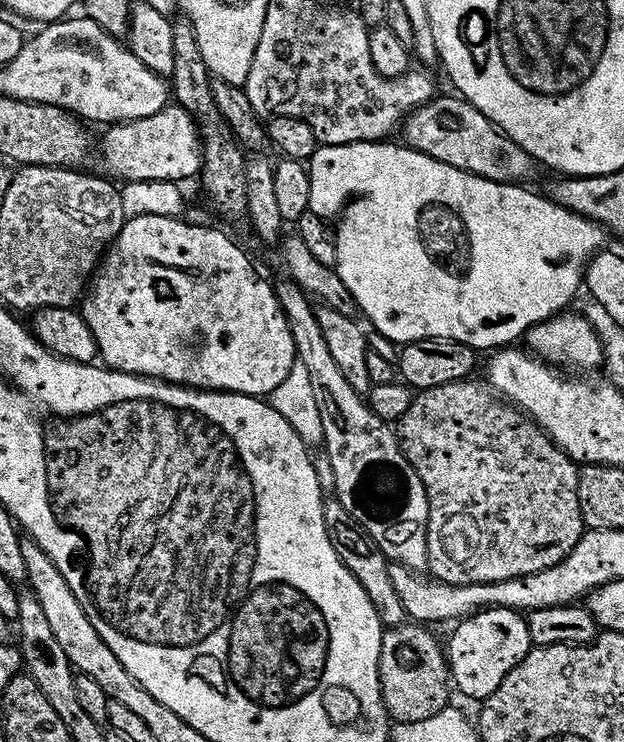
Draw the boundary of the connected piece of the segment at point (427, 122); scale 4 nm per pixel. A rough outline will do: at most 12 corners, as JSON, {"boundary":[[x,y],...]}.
{"boundary":[[443,98],[407,117],[407,143],[501,182],[542,173],[494,122]]}

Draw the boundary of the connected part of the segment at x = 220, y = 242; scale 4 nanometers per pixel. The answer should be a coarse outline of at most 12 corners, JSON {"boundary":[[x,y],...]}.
{"boundary":[[134,217],[82,304],[103,363],[268,398],[298,361],[227,231]]}

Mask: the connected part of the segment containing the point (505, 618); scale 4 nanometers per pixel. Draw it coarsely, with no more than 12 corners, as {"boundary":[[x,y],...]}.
{"boundary":[[521,613],[455,625],[450,676],[490,699],[534,647]]}

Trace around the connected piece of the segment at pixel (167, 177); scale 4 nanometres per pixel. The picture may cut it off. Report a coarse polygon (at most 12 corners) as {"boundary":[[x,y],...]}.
{"boundary":[[177,104],[115,125],[105,177],[184,184],[203,170],[196,121]]}

